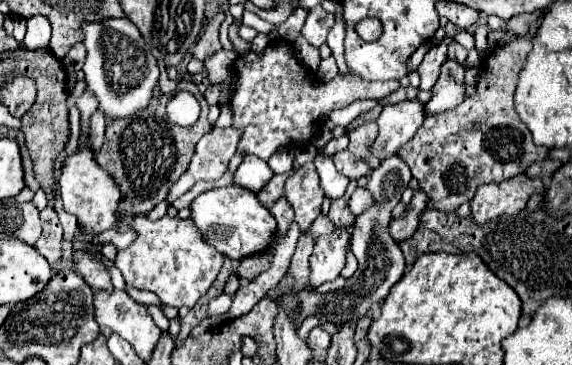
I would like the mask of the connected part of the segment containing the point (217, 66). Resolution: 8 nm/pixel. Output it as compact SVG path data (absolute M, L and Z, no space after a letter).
M224 49L219 50L215 55L207 58L204 61L204 66L208 71L208 79L222 86L224 81L230 74L230 68L237 58L237 54L234 50L227 51Z

